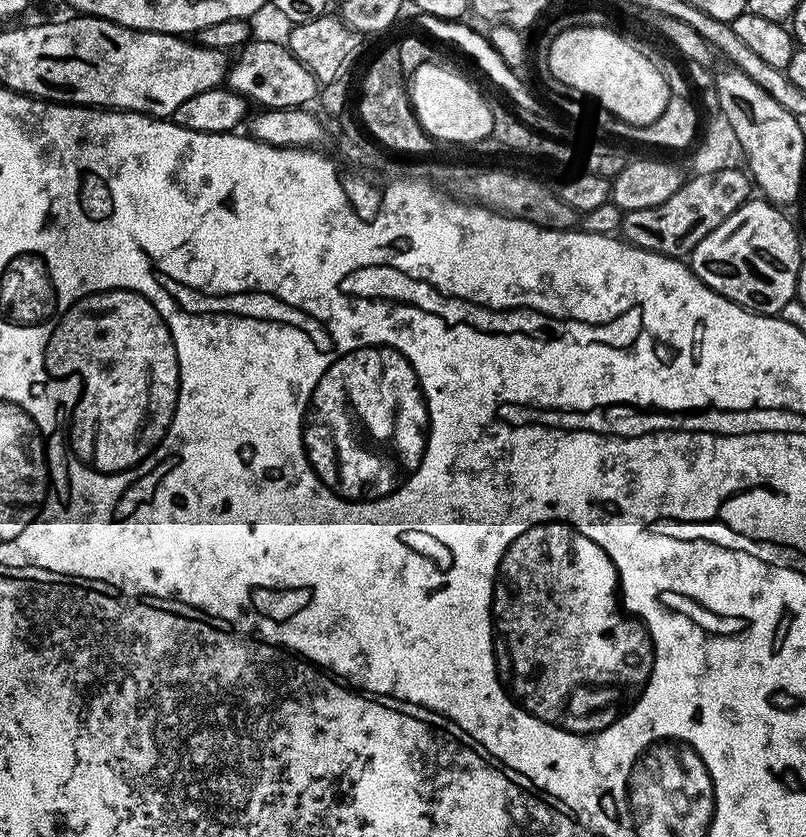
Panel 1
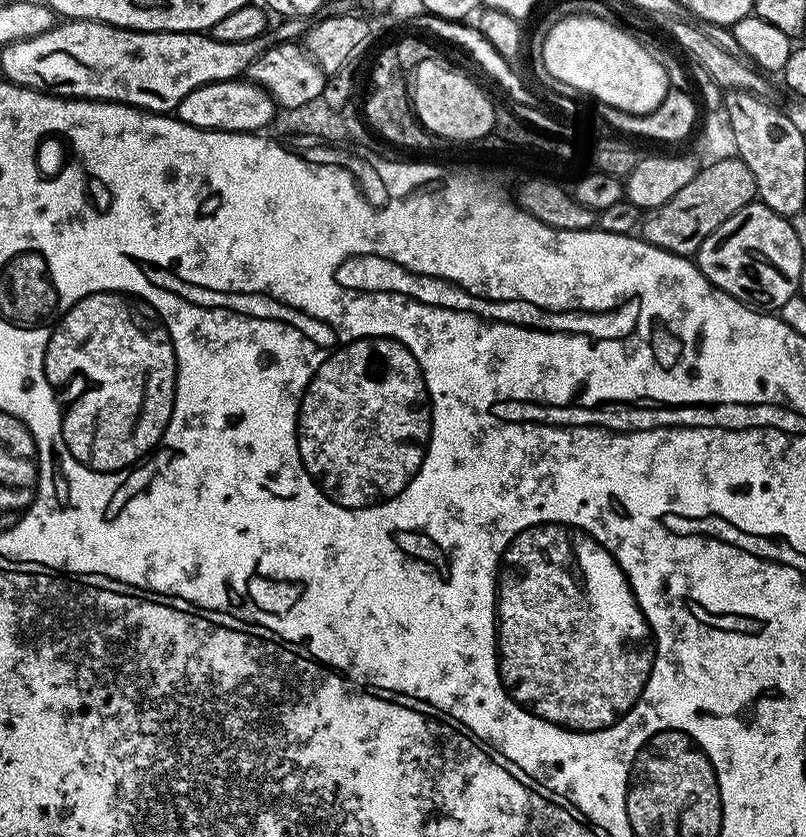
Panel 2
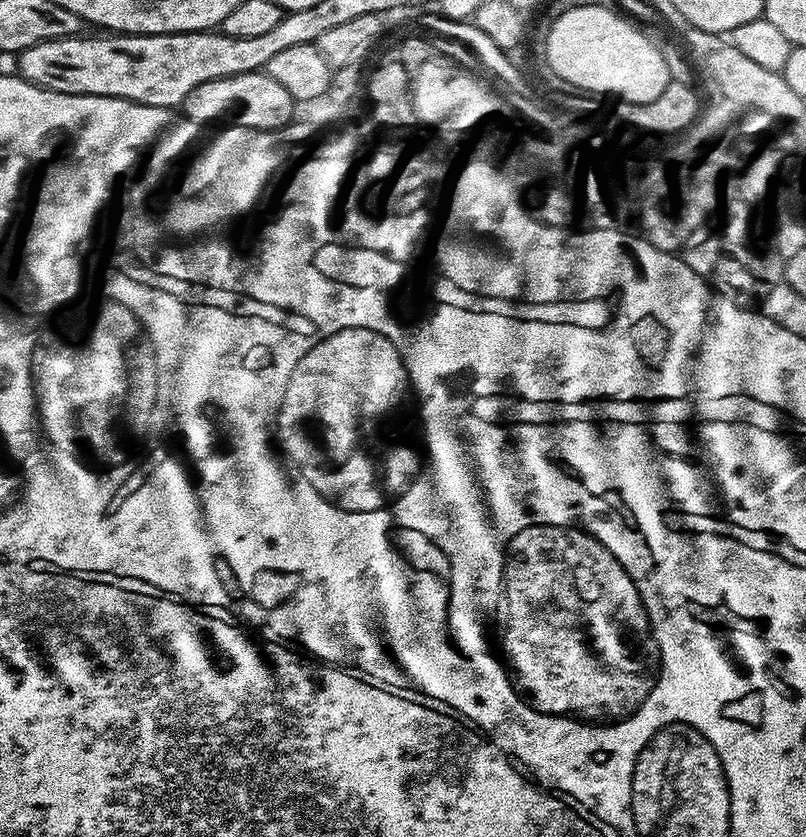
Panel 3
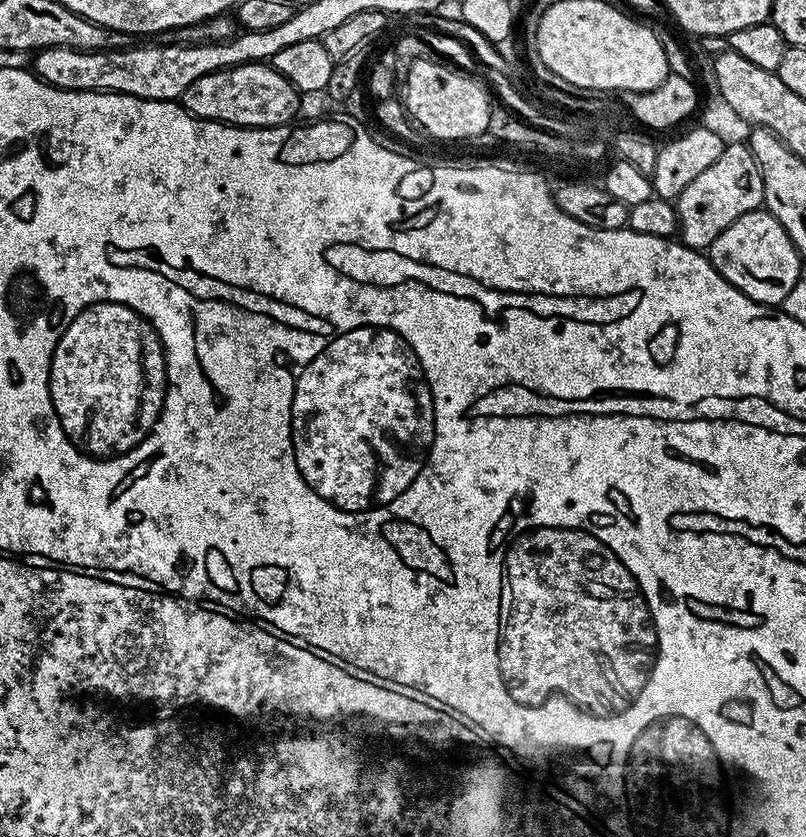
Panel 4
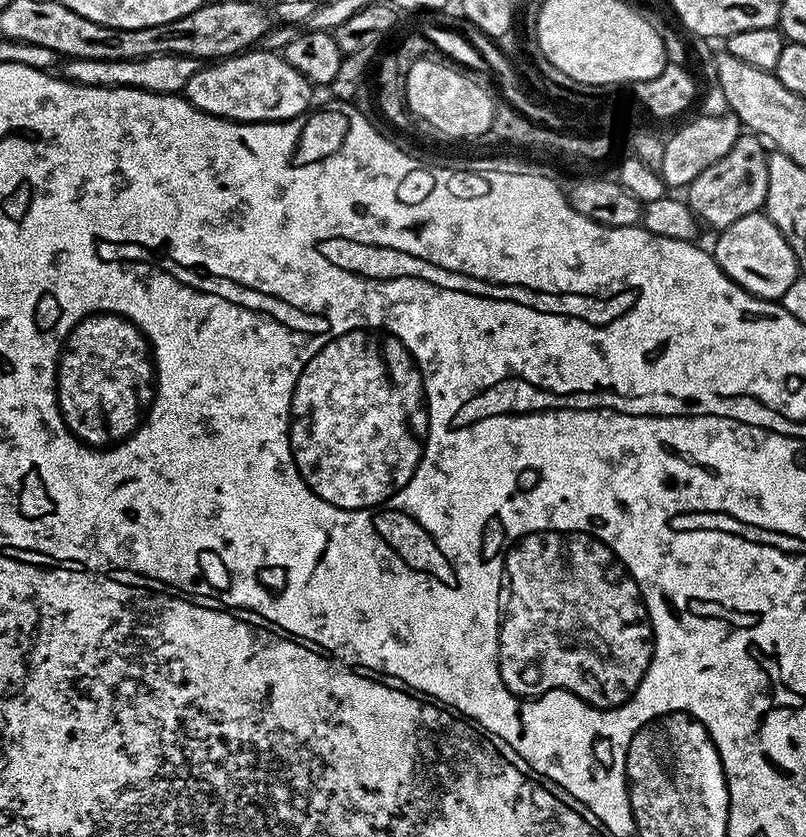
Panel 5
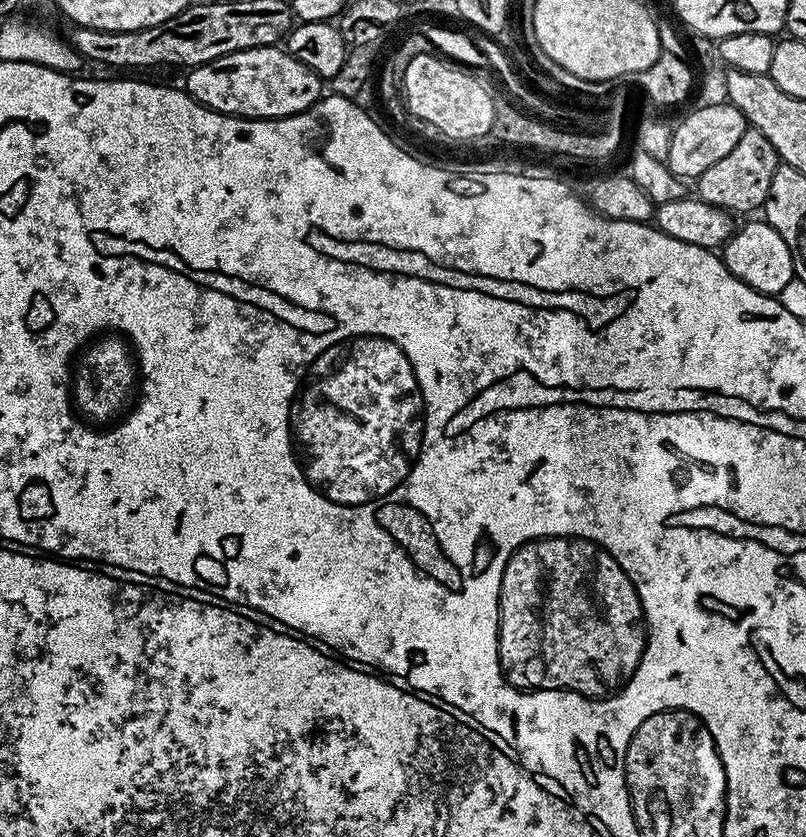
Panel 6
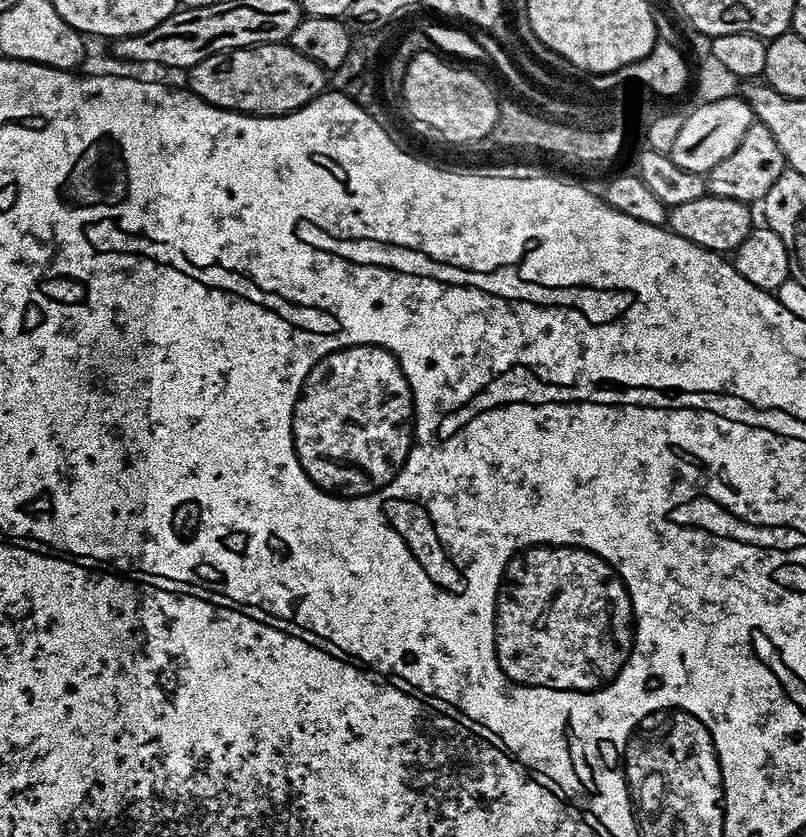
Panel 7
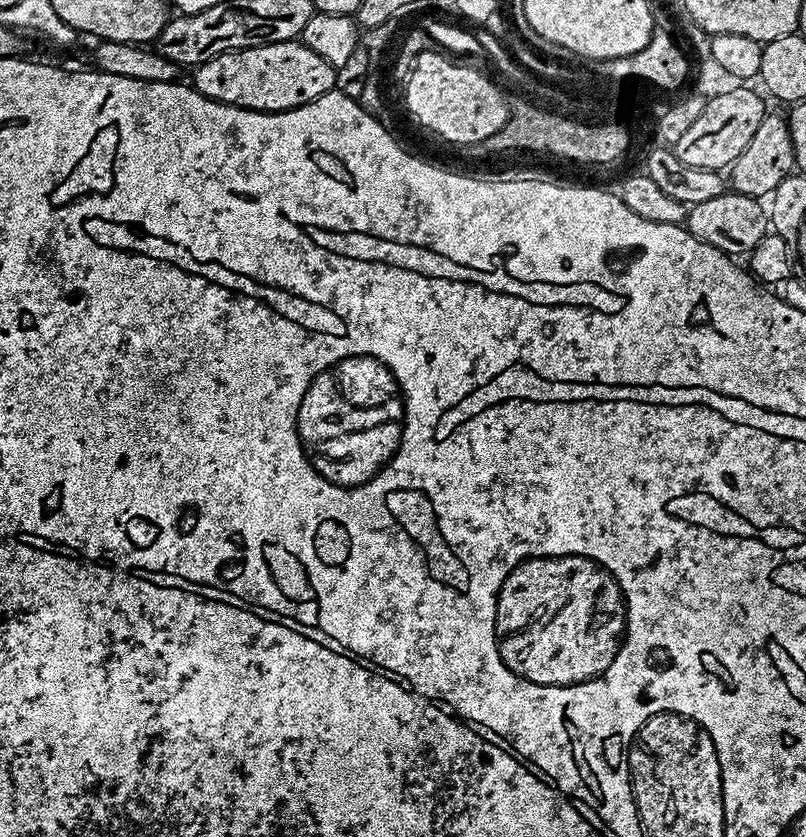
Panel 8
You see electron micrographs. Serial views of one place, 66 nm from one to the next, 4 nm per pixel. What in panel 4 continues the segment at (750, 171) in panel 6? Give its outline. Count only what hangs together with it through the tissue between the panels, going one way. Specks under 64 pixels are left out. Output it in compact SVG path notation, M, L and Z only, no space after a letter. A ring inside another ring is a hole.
M747 143L725 144L722 154L711 166L702 170L686 190L677 196L674 205L679 220L679 239L687 248L706 250L742 214L757 211L764 202L764 183L758 162Z

